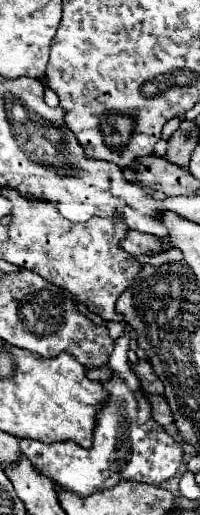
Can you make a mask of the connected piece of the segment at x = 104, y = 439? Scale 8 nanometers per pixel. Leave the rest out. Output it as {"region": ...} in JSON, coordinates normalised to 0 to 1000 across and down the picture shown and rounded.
{"region":[[[640,645],[580,660],[580,676],[540,699],[540,715],[570,722],[550,742],[520,742],[520,753],[550,761],[530,788],[490,800],[490,823],[470,835],[460,874],[420,874],[370,858],[310,862],[200,862],[180,854],[100,854],[110,882],[220,917],[230,928],[260,928],[280,940],[440,963],[490,951],[580,944],[600,932],[720,936],[790,942],[860,928],[910,897],[910,870],[860,854],[850,843],[780,819],[760,819],[750,781],[720,773],[720,761],[680,746],[680,730],[650,718],[640,703]]]}

